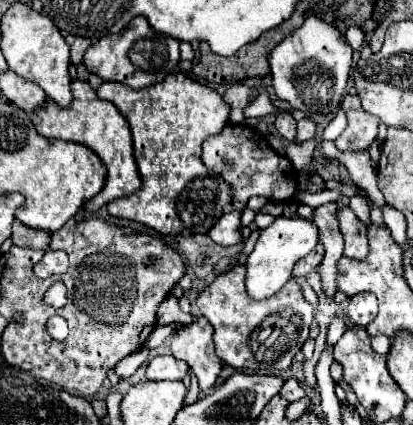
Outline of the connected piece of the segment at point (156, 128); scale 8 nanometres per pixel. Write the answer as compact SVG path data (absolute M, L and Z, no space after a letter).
M172 72L162 82L140 90L102 82L96 94L112 102L128 120L134 142L134 158L142 178L140 190L106 204L110 216L142 222L160 234L206 234L230 204L228 186L204 168L200 160L200 146L204 138L224 128L230 106L216 90L186 78L182 72Z

